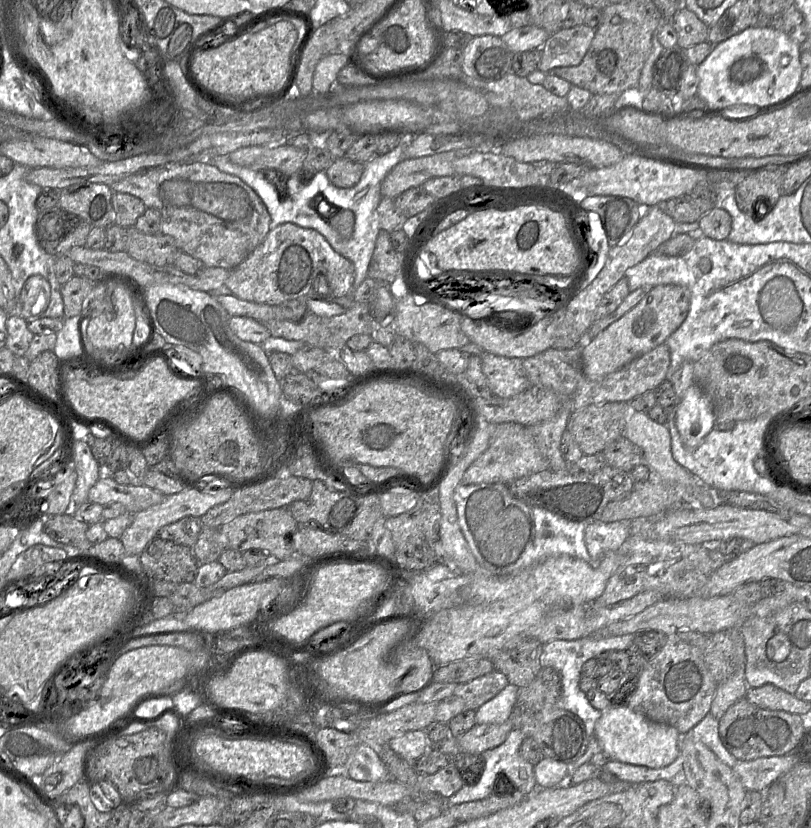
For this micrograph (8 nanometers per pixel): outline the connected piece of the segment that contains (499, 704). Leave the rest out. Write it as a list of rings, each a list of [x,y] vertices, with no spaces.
[[[508,684],[494,698],[475,710],[477,724],[502,724],[506,722],[514,707],[519,688]]]

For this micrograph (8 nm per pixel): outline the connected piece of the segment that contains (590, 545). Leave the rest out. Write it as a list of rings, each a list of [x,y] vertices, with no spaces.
[[[600,521],[587,525],[585,544],[592,561],[599,560],[609,551],[618,551],[621,545],[632,535],[632,521],[603,523]]]

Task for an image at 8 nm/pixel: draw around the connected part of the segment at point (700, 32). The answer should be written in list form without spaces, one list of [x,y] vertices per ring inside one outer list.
[[[686,7],[678,9],[671,22],[678,34],[677,45],[684,49],[708,40],[709,27]]]

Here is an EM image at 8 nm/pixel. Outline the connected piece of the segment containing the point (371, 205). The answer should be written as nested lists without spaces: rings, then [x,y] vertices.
[[[401,139],[392,151],[370,159],[365,163],[361,179],[351,188],[334,186],[325,171],[305,175],[302,174],[302,170],[291,175],[286,182],[281,182],[280,187],[276,188],[263,172],[234,164],[229,160],[228,155],[216,156],[209,164],[215,165],[222,172],[240,178],[257,193],[270,215],[271,229],[284,223],[292,223],[302,228],[313,229],[323,235],[336,252],[353,263],[354,288],[368,277],[369,264],[380,232],[377,208],[381,200],[381,183],[387,174],[405,159],[405,151],[412,141],[413,139]]]

